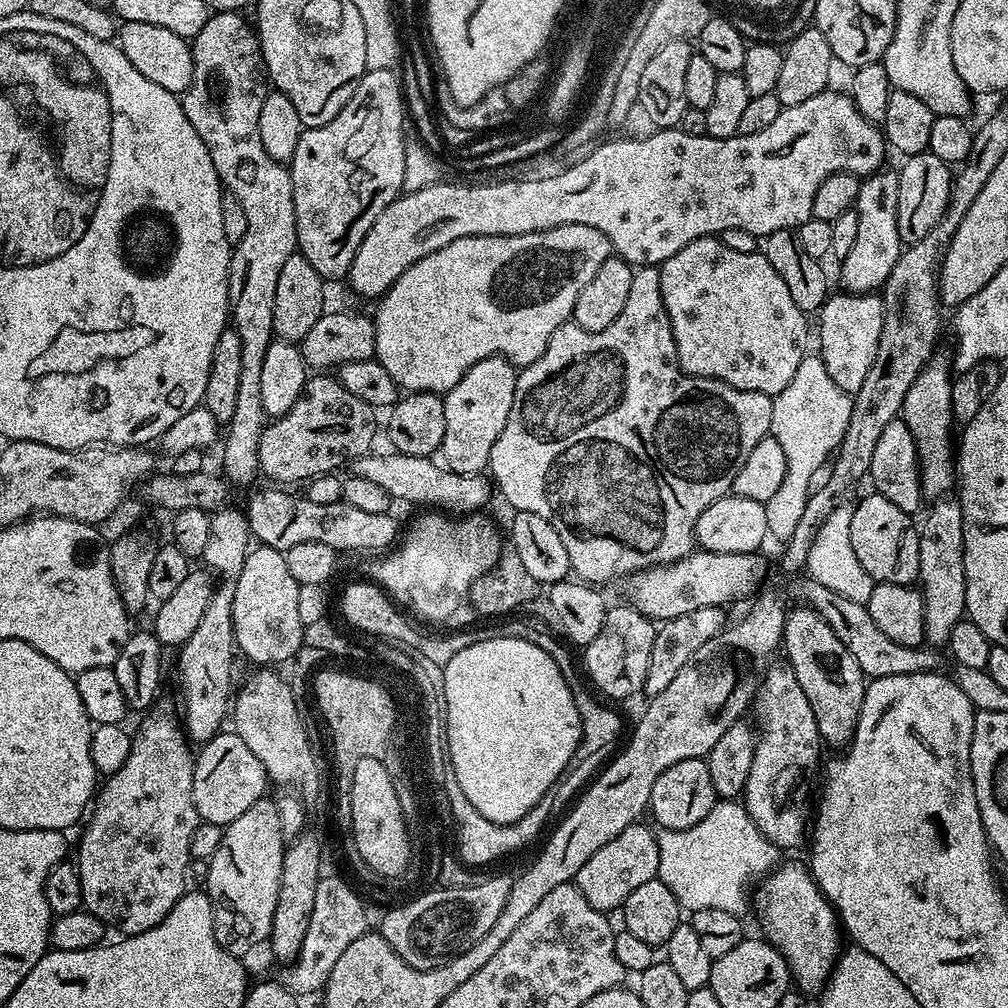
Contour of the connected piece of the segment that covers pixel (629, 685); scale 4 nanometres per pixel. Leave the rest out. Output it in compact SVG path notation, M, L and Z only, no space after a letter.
M621 602L613 608L611 605L604 613L602 630L598 630L598 634L582 648L583 671L591 687L597 693L605 692L609 701L624 700L635 692L643 693L646 670L650 670L650 650L654 650L656 629L657 625L631 604Z

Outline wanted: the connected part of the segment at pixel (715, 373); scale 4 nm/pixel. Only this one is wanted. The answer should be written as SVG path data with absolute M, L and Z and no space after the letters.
M703 236L691 240L682 250L666 258L660 269L662 302L676 343L676 357L683 372L711 380L721 380L738 390L761 392L774 397L798 371L806 355L809 317L790 298L790 289L770 266L763 251L742 254L730 250L716 236Z

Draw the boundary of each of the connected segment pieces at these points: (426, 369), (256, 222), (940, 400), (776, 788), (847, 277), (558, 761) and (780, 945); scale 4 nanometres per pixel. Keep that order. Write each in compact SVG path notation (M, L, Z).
M563 224L557 228L546 228L521 236L467 236L466 238L458 238L454 242L442 246L442 250L438 250L434 254L426 254L426 258L414 262L397 278L394 286L390 286L390 290L386 290L384 295L379 297L377 304L380 305L377 306L376 312L374 311L374 323L376 325L376 354L374 358L379 364L386 366L386 374L390 374L390 378L394 378L397 386L408 394L414 392L443 394L449 392L466 374L466 370L470 370L470 366L482 362L482 358L502 356L517 366L534 362L538 358L542 358L542 350L546 350L554 330L558 330L558 326L567 324L572 320L574 302L578 302L578 294L582 294L586 282L590 282L590 278L594 278L598 266L602 266L602 262L606 262L611 255L613 255L612 243L608 241L606 234L602 234L602 230L598 230L594 226L582 226L581 224Z
M213 11L206 26L202 26L202 30L198 30L198 34L191 37L194 78L182 93L186 118L190 118L190 126L194 126L198 138L202 138L223 187L232 192L234 198L242 202L242 210L246 210L246 235L242 242L232 248L232 261L228 267L230 324L235 328L238 338L242 338L242 375L238 382L238 403L234 409L234 418L226 426L222 436L223 475L232 486L248 484L260 472L258 442L262 438L266 423L262 406L262 358L266 358L266 350L274 339L274 290L278 290L278 273L282 271L286 258L290 258L297 251L292 174L281 161L266 154L266 146L262 146L262 138L258 134L258 114L262 114L262 102L266 95L266 73L264 55L260 52L260 38L255 27L249 21L247 24L240 16L243 15L239 11Z
M932 358L928 360L924 368L914 378L913 384L905 394L902 409L902 419L905 426L910 430L910 434L916 443L916 459L920 462L920 490L925 497L929 496L929 501L935 502L947 497L948 492L957 487L958 484L958 452L954 447L954 436L952 440L952 424L954 417L952 414L952 382L954 379L953 369L944 360Z
M787 666L772 668L765 674L760 689L757 692L755 689L750 708L756 711L754 728L758 735L742 803L750 819L771 844L781 850L796 848L803 840L805 843L814 816L812 783L816 780L816 771L822 768L822 741L814 710L810 710L810 702L806 702L798 678L794 678L792 669Z
M881 170L861 179L858 198L854 210L858 213L858 235L854 246L850 246L850 254L839 261L840 288L853 294L872 294L883 289L895 263L902 251L902 241L898 234L898 182L899 175L895 171Z
M499 636L474 642L458 650L458 654L454 654L454 658L450 658L450 662L442 668L442 674L444 674L442 705L446 713L446 756L450 761L450 771L458 778L458 786L462 794L466 794L470 806L474 806L474 810L478 810L482 818L495 824L516 826L544 795L545 799L553 791L554 785L564 776L576 756L576 747L580 745L580 715L578 706L574 706L570 686L566 686L566 678L562 678L562 670L558 670L554 658L550 658L546 650L534 646L534 642L513 636Z
M787 862L781 863L757 885L756 890L758 890L758 904L756 906L755 903L754 912L756 908L756 916L758 919L760 919L760 928L762 931L764 931L761 932L763 939L767 940L768 943L776 947L784 956L784 961L787 962L788 969L790 969L792 972L792 978L795 987L805 994L816 994L819 993L821 989L823 989L825 984L827 984L828 978L831 976L833 967L842 951L842 943L840 944L840 936L842 940L842 928L838 923L838 917L836 915L835 908L833 908L828 899L826 899L826 897L824 897L824 895L820 892L820 888L814 882L811 871L809 871L809 869L805 867L803 863L800 864L787 864Z

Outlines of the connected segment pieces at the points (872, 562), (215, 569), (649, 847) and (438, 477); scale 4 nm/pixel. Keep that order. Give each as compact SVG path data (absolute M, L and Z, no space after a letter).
M871 494L860 505L852 508L850 518L850 543L854 545L854 554L862 562L862 570L870 574L874 582L882 584L911 585L920 575L918 566L918 542L920 534L917 525L912 525L913 517L898 510L890 498Z
M225 506L216 509L210 515L210 539L206 541L206 550L202 557L203 567L211 570L217 577L220 576L224 581L215 585L210 606L206 606L206 614L202 614L202 622L190 634L186 643L179 645L178 653L180 657L176 660L176 680L180 683L180 696L184 699L184 712L182 708L182 723L188 733L189 741L207 742L216 737L216 733L221 731L223 722L230 712L230 692L228 696L228 687L232 684L232 652L237 651L236 635L234 634L234 590L236 589L236 579L238 574L242 574L244 569L244 559L250 551L250 533L248 530L248 517L243 511L240 512L233 506Z
M637 822L626 826L618 838L610 838L602 850L590 854L586 866L578 870L574 881L576 888L582 890L582 898L586 898L594 910L612 914L626 902L626 898L630 898L630 894L634 894L634 890L638 890L638 886L642 886L642 882L657 879L656 838L655 831L651 832L644 822Z
M388 450L385 456L376 455L359 456L358 459L352 461L350 465L351 475L358 478L370 478L370 482L382 486L382 490L386 490L386 494L392 497L393 501L405 500L408 504L428 504L424 506L431 506L433 509L443 510L448 514L476 514L483 509L480 507L491 496L494 496L494 488L487 475L458 474L449 470L447 466L441 466L439 463L436 465L435 459L426 456L403 456L401 452L395 450Z

